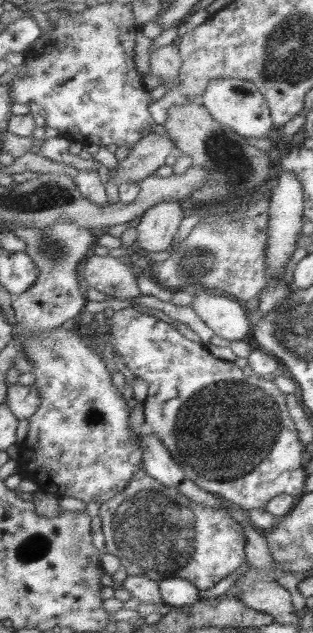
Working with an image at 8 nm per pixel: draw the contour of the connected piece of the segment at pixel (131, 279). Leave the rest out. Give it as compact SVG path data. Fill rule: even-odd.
M115 253L105 256L90 254L81 266L81 277L88 288L120 300L140 295L135 268L124 266Z

